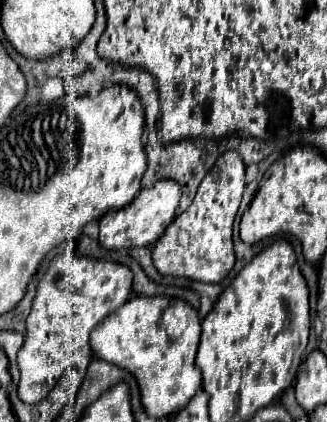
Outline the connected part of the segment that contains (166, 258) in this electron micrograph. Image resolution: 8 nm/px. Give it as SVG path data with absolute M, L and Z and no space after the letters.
M227 150L225 154L221 154L217 158L215 166L207 172L203 182L199 184L199 190L197 190L191 206L185 212L181 212L171 222L171 226L167 226L165 234L153 246L153 264L155 264L155 268L161 274L169 274L169 276L185 276L185 278L201 280L201 282L221 282L231 272L231 268L235 264L231 232L233 232L235 214L239 210L239 204L241 204L243 188L245 188L245 162L243 162L239 152Z

